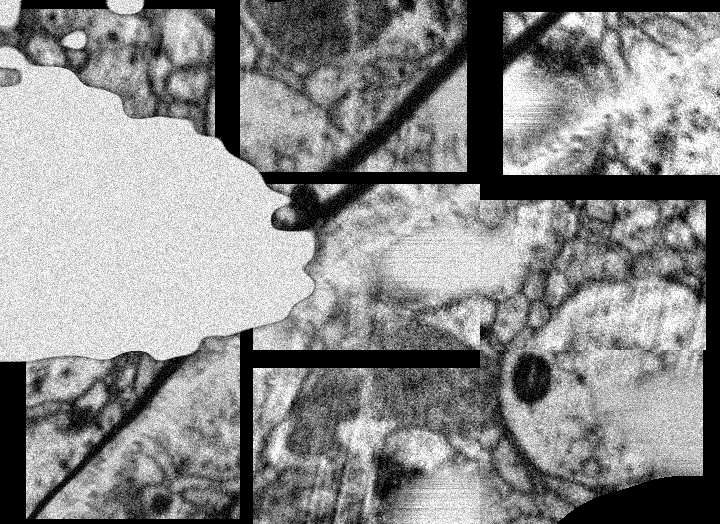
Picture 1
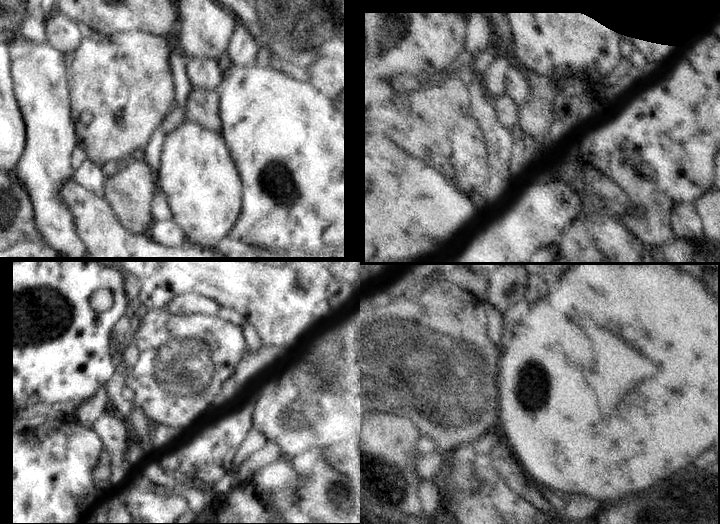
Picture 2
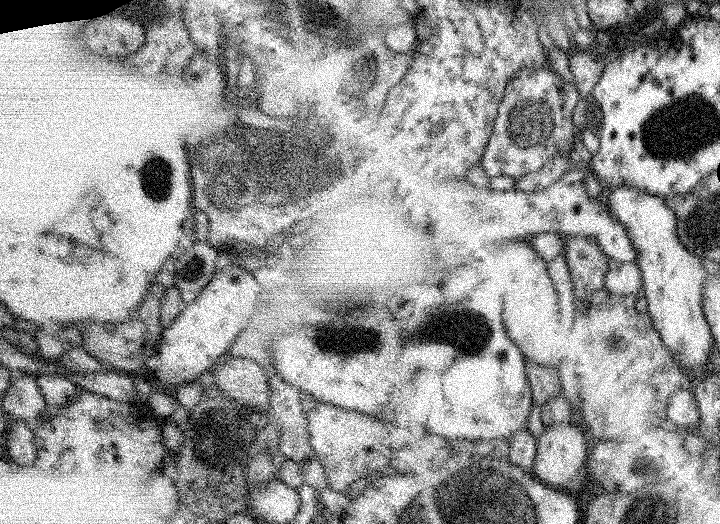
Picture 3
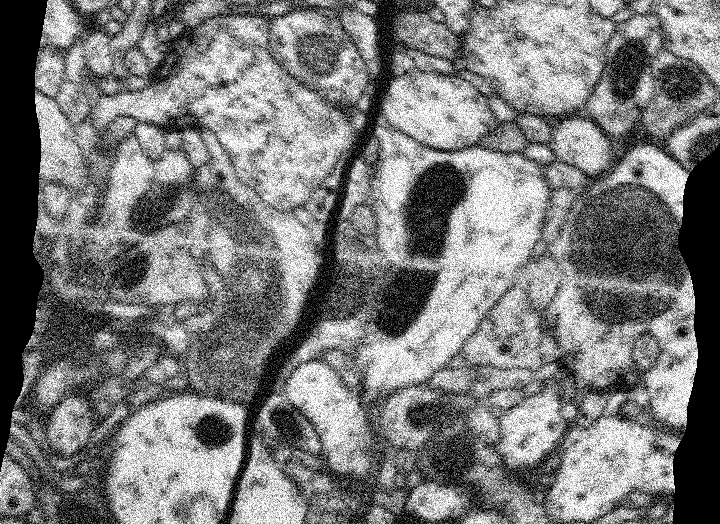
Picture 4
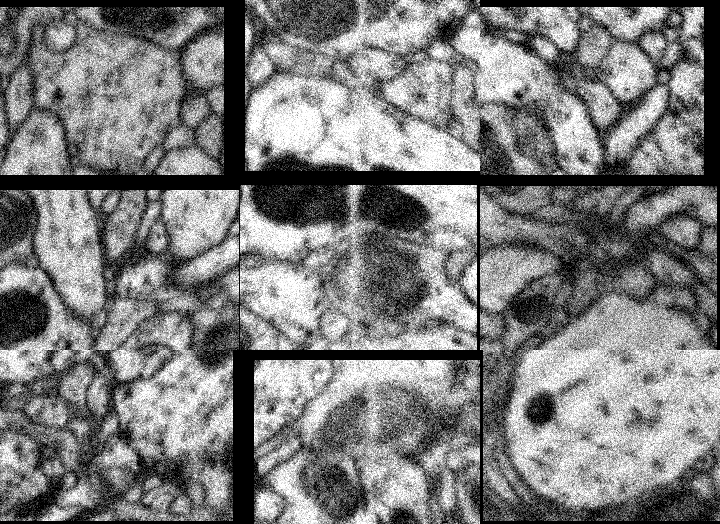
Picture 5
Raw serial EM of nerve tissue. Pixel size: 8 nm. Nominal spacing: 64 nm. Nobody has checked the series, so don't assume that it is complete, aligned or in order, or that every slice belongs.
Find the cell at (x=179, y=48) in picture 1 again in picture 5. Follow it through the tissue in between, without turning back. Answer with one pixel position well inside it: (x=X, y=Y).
(x=206, y=60)

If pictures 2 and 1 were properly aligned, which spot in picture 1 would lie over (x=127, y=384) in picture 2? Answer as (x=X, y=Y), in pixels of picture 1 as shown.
(x=133, y=384)

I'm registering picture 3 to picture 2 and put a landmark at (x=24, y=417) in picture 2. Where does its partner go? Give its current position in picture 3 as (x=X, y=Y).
(x=664, y=27)

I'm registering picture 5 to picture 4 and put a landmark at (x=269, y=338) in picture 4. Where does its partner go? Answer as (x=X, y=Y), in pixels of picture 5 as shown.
(x=455, y=383)

